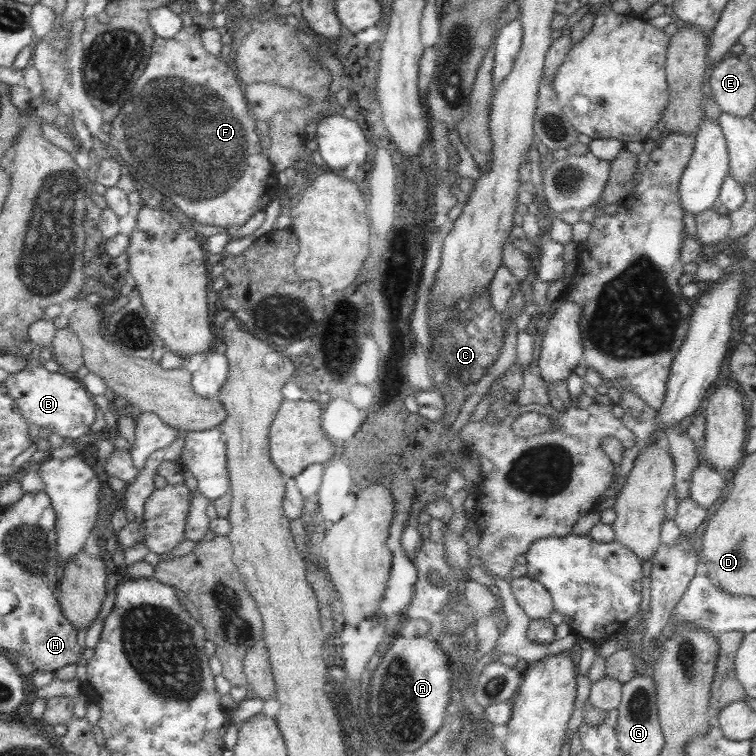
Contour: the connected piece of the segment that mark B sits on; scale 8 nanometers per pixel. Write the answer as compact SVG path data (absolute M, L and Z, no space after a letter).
M27 361L24 369L8 374L4 385L18 404L24 420L29 425L41 426L44 434L56 432L64 438L76 440L89 434L96 420L95 399L87 392L80 379L63 370L50 372L37 361Z

